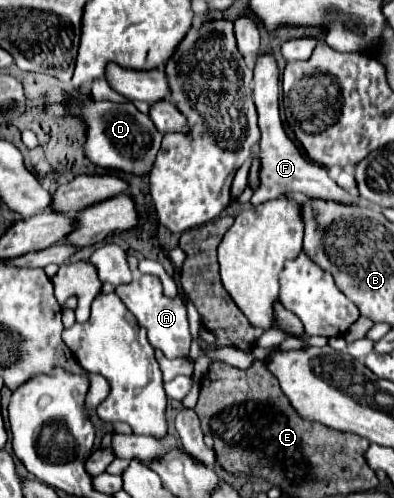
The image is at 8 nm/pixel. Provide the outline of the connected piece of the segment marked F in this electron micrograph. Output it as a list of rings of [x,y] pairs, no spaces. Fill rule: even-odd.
[[[259,54],[257,64],[255,64],[255,76],[253,76],[253,100],[259,116],[259,188],[255,190],[251,204],[263,204],[267,200],[275,200],[281,196],[295,196],[303,200],[335,200],[341,204],[359,204],[357,198],[347,194],[343,188],[337,186],[327,174],[327,170],[311,160],[307,160],[299,148],[293,144],[291,138],[287,138],[283,130],[283,122],[279,116],[279,70],[277,62],[271,54]]]

